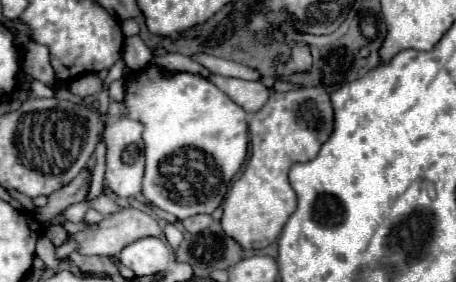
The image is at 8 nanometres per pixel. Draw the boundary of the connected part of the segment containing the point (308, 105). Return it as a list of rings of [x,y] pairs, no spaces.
[[[322,88],[274,92],[262,110],[252,114],[252,154],[242,176],[230,186],[222,204],[222,230],[240,242],[242,250],[262,250],[276,242],[284,224],[296,210],[296,194],[288,182],[290,166],[310,162],[332,136],[334,110]]]

